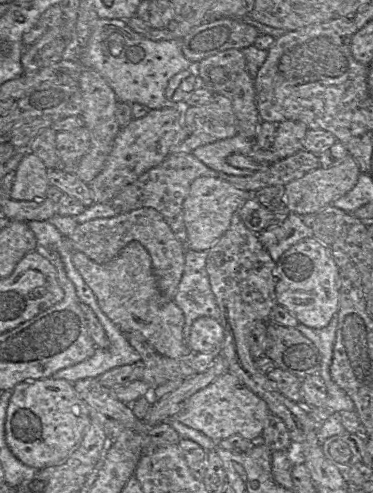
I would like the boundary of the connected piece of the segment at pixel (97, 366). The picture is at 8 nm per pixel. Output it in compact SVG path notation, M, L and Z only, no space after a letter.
M98 314L107 338L109 347L98 347L93 356L56 372L52 377L75 382L84 378L97 378L101 374L127 364L142 361L141 354L131 345L127 334L109 317Z

